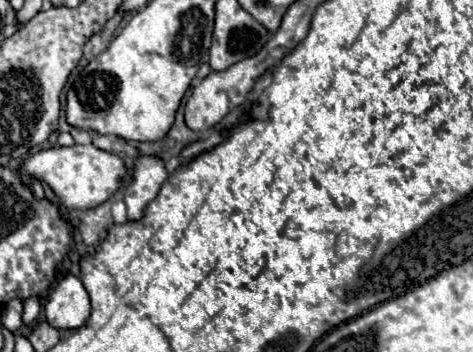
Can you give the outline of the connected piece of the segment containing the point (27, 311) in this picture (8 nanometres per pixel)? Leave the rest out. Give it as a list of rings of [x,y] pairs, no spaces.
[[[28,298],[24,303],[23,308],[23,324],[27,328],[31,328],[37,320],[39,320],[39,312],[41,312],[41,304],[35,298]]]

